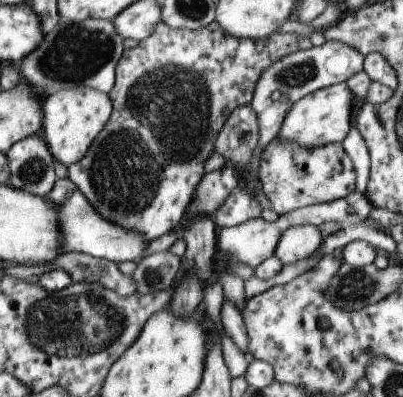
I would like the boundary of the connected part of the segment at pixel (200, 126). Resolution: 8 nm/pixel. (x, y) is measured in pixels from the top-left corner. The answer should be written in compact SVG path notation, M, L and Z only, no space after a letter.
M216 20L199 30L171 29L159 21L155 31L137 47L124 49L109 93L113 113L83 159L67 166L72 186L89 199L99 215L125 231L133 229L141 233L145 241L175 231L205 175L205 162L215 149L215 140L228 115L235 108L250 104L261 73L279 59L295 53L299 49L299 39L301 34L295 32L273 33L263 41L233 38L221 31Z

